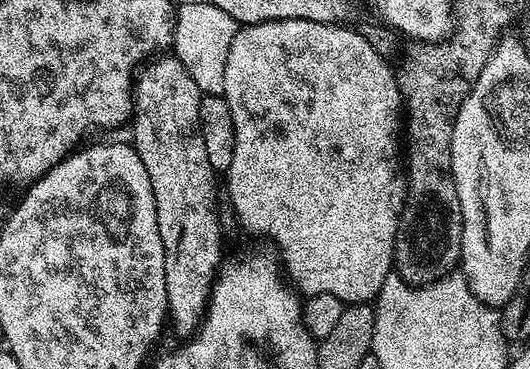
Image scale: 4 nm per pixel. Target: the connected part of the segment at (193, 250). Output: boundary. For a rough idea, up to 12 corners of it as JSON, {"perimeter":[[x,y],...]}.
{"perimeter":[[176,57],[133,87],[169,326],[203,321],[225,253],[199,117]]}

